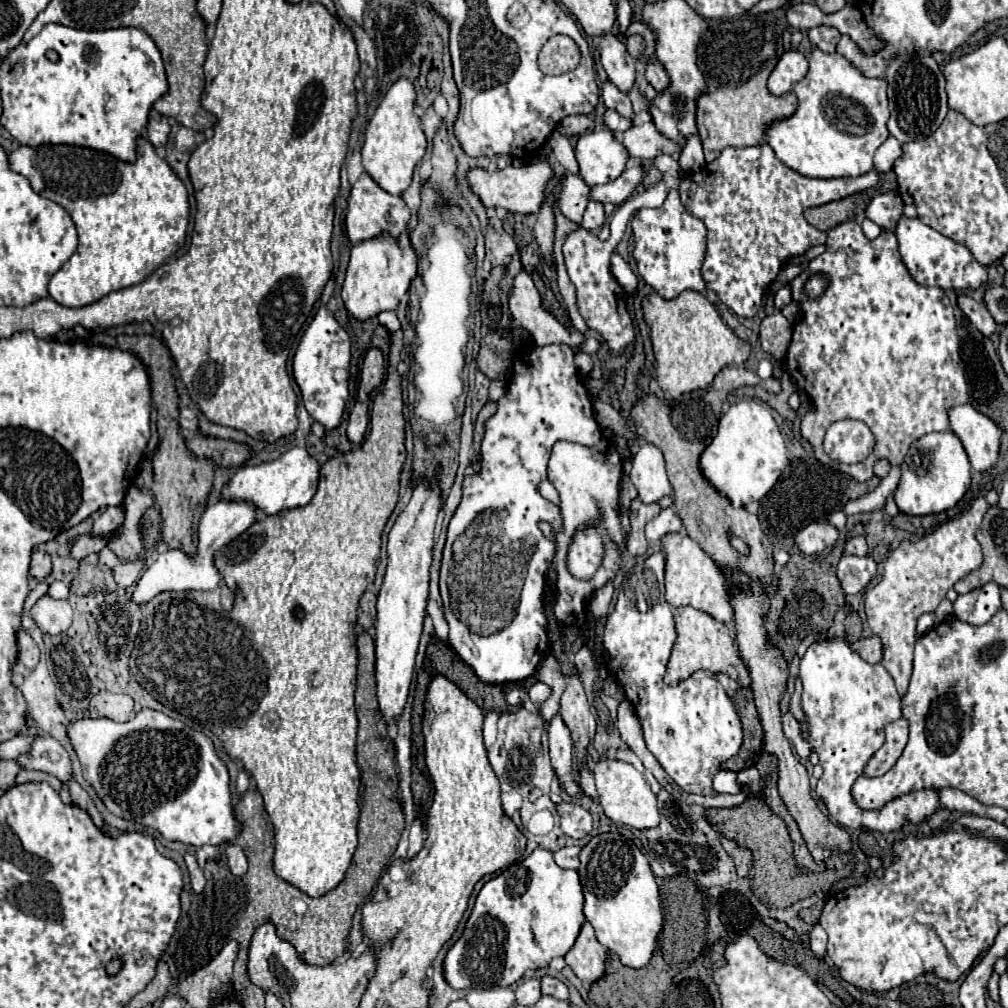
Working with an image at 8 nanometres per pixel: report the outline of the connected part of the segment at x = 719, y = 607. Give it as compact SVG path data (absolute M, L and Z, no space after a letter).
M684 531L670 533L662 537L662 551L666 555L666 601L672 607L692 605L720 623L730 623L734 619L734 611L728 603L730 597L730 577L720 571L720 567L700 549L696 541L692 541Z

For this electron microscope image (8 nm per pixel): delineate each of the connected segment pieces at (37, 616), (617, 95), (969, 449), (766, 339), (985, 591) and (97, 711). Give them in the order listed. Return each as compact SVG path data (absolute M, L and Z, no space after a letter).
M48 595L40 597L38 603L30 609L30 617L38 623L38 627L48 635L60 635L72 625L74 611L68 601L58 601Z
M606 81L602 85L602 99L608 109L618 111L626 119L634 119L634 111L632 111L632 103L630 103L628 95L624 95L612 81Z
M972 405L952 407L950 429L960 437L974 471L986 471L998 461L1000 435L998 425L976 411Z
M772 313L760 323L760 345L774 359L782 359L788 349L788 339L792 337L792 323L780 313Z
M990 581L966 595L958 595L958 599L954 601L954 617L970 625L988 623L988 619L992 619L992 615L1000 611L1000 593L1002 587Z
M100 691L90 701L90 717L92 719L108 717L112 721L128 721L132 707L134 707L132 697Z

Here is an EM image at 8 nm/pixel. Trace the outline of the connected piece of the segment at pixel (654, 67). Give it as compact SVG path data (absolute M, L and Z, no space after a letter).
M652 61L646 65L646 81L660 93L664 89L668 89L670 85L670 79L668 79L668 73L664 71L664 67L658 63L658 61Z

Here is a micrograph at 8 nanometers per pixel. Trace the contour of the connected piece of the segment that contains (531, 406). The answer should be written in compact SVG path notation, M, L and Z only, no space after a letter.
M568 345L536 347L532 353L514 361L514 373L506 395L498 401L494 417L486 421L480 471L464 479L464 497L448 525L440 569L440 593L444 615L450 625L450 645L484 683L522 681L536 671L538 663L546 657L544 651L548 651L542 593L544 575L554 557L554 547L544 539L538 521L544 519L558 529L560 511L554 503L546 501L536 487L546 479L548 455L552 445L560 439L592 447L602 439L602 431L594 419L592 399L586 387L578 381L574 351Z

